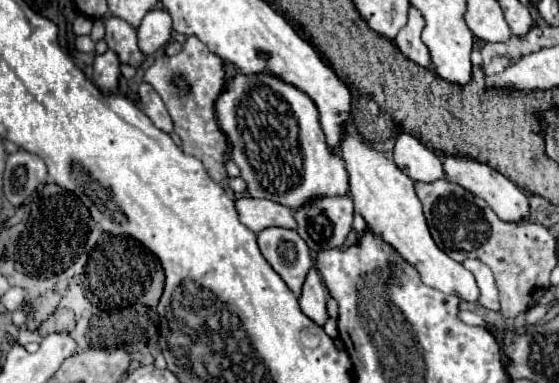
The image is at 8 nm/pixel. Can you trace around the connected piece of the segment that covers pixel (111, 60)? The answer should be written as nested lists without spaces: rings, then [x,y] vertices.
[[[107,50],[105,54],[97,54],[93,64],[93,82],[103,92],[117,92],[119,66],[121,66],[119,56],[113,50]]]

